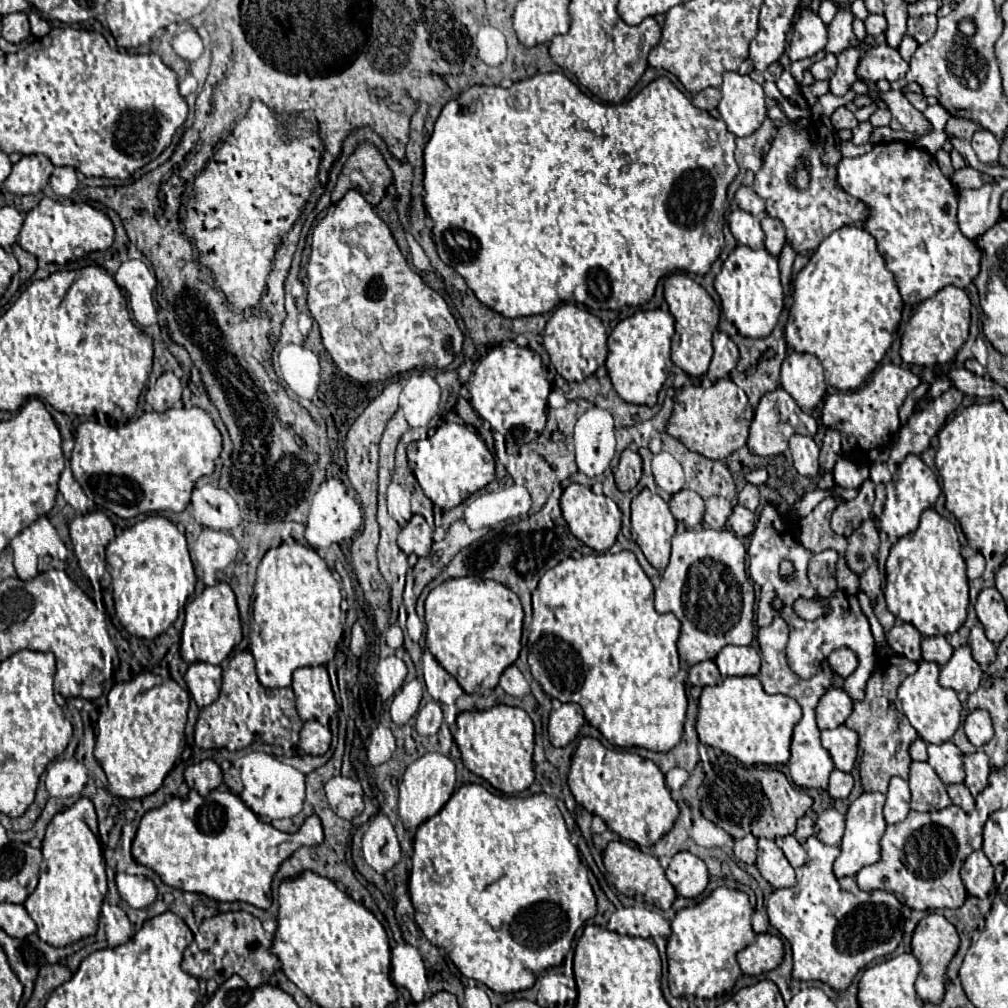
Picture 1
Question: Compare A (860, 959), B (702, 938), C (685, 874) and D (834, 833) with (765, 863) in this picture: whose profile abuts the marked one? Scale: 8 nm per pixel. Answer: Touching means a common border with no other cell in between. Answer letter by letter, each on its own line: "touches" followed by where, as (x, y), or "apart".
A: touches (790, 886)
B: apart
C: apart
D: apart

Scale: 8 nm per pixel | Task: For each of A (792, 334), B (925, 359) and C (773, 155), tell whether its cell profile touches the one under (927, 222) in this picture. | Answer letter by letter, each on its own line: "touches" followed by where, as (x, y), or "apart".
A: touches (885, 263)
B: touches (941, 289)
C: touches (853, 195)

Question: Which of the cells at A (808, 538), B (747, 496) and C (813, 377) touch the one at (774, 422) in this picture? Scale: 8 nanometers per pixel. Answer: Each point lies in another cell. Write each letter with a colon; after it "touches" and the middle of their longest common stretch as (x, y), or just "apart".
A: apart
B: apart
C: touches (795, 401)

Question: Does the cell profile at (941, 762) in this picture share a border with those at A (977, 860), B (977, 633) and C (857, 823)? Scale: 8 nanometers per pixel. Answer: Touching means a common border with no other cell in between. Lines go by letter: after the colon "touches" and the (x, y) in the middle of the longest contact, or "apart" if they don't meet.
A: apart
B: apart
C: apart

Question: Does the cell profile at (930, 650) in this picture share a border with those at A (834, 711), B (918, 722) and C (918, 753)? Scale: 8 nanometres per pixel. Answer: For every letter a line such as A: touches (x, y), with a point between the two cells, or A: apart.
A: apart
B: touches (931, 661)
C: apart

